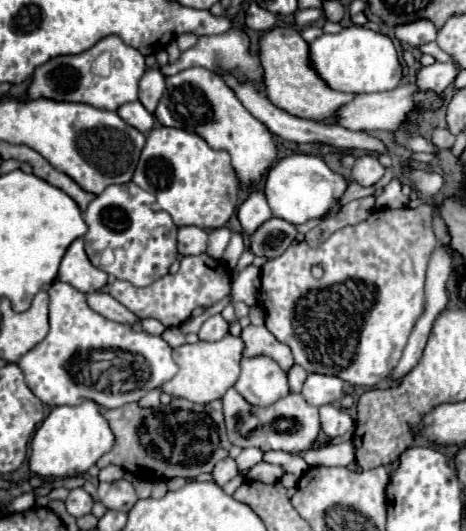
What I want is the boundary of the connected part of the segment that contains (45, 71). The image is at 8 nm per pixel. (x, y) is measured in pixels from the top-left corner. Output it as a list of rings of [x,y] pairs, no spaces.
[[[110,35],[80,55],[60,55],[40,65],[34,71],[34,81],[24,99],[48,97],[56,101],[88,103],[98,109],[116,111],[122,103],[138,99],[138,81],[144,71],[146,65],[142,53],[122,43],[118,35]]]

